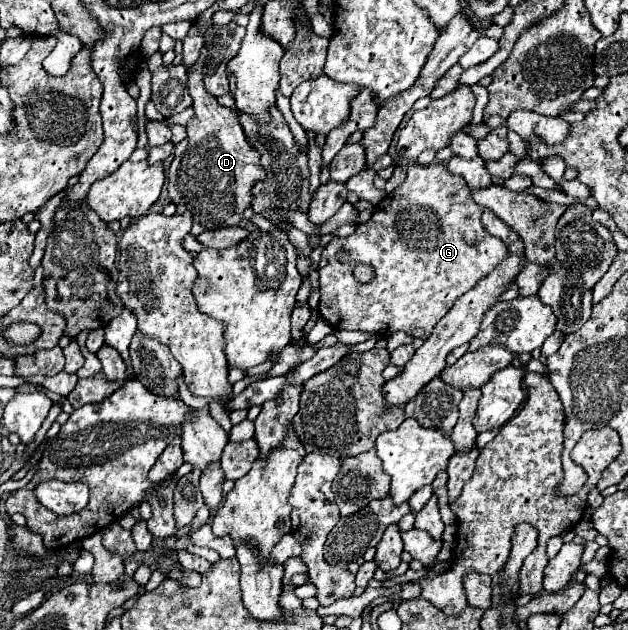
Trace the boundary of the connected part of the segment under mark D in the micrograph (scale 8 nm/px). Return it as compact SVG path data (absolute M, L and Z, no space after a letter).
M203 47L202 58L189 71L189 93L193 97L195 117L187 123L189 147L181 157L171 161L167 193L175 205L185 205L193 213L195 223L215 231L223 227L237 227L241 223L245 209L251 207L251 197L255 197L255 183L263 181L267 173L261 167L261 155L245 137L239 115L229 107L221 107L217 99L205 91L203 58L206 51Z

